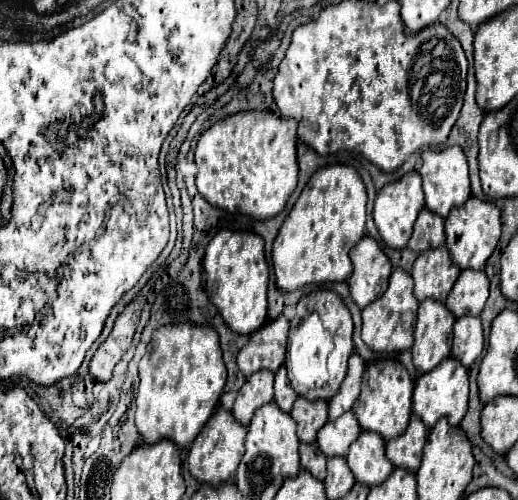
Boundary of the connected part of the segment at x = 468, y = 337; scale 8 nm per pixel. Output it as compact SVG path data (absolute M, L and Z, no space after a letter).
M461 316L455 320L451 354L469 368L483 352L483 328L479 316Z

